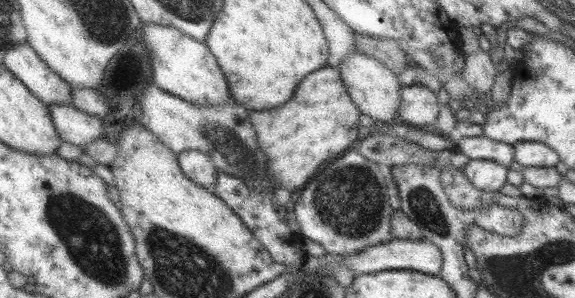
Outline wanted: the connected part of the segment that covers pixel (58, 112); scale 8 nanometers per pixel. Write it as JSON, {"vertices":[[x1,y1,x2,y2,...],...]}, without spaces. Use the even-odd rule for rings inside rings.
{"vertices":[[49,106,49,117,61,141,83,148,85,144,105,138,105,124,73,106]]}

